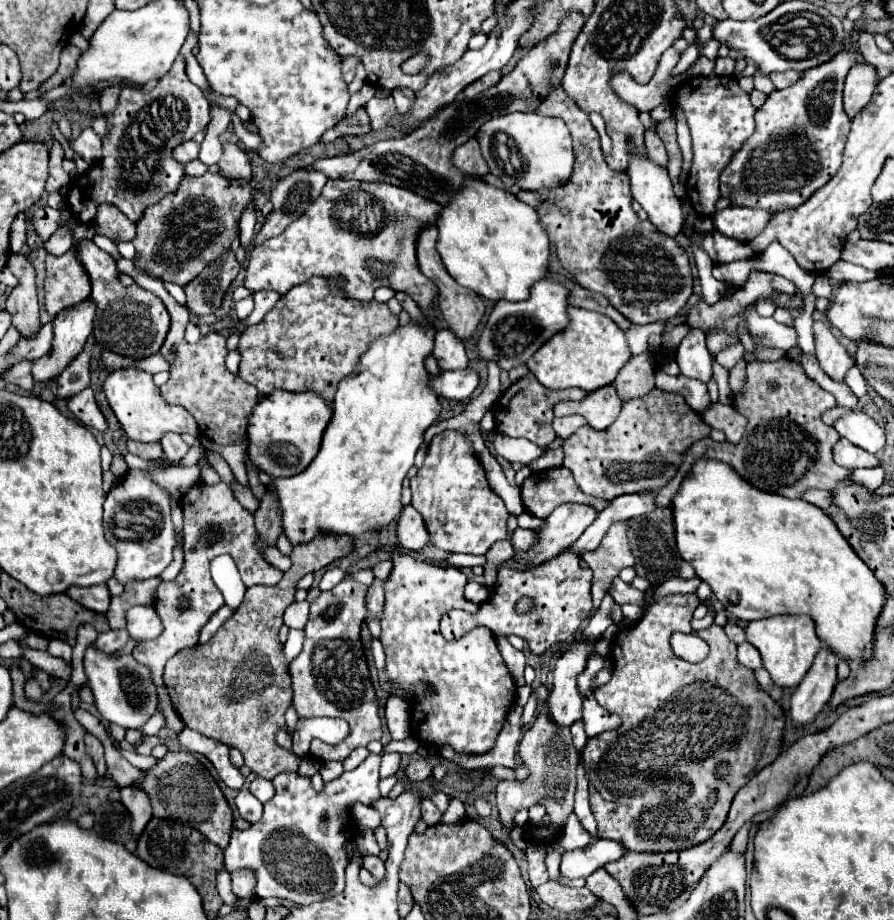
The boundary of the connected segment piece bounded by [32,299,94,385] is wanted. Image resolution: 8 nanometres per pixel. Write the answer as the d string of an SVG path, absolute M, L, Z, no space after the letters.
M86 299L84 303L64 309L54 319L54 341L48 355L32 363L34 383L48 383L56 379L84 349L88 335L92 333L94 303Z

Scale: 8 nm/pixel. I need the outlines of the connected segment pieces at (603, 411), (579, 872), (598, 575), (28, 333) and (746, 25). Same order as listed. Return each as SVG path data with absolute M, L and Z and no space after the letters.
M608 385L606 389L598 389L598 393L586 395L582 401L562 401L554 405L554 415L556 417L566 417L566 415L582 415L588 425L596 431L604 431L614 423L622 407L622 401L616 395L614 385Z
M598 839L582 849L568 851L562 857L560 863L560 873L564 877L588 877L608 861L618 861L626 855L626 847L618 841L608 841L608 839Z
M628 521L612 523L598 549L584 551L580 557L594 573L594 607L600 607L610 581L618 577L624 567L632 567L636 563L628 541Z
M10 255L8 269L18 277L20 285L12 289L6 299L6 309L12 315L12 325L20 331L22 337L34 337L42 323L40 323L40 305L36 295L36 273L30 259L22 255Z
M788 1L788 3L780 3L774 11L770 11L768 15L764 15L764 17L760 17L760 19L754 19L754 21L734 21L734 19L726 19L726 21L720 21L720 23L714 27L714 39L718 39L720 43L728 45L730 49L736 49L736 51L742 51L744 55L748 55L746 59L752 59L764 75L770 75L770 73L774 73L774 71L788 71L788 69L794 69L794 71L800 71L800 73L802 73L802 71L806 71L806 69L818 67L818 65L822 65L822 63L828 63L828 61L836 55L836 51L842 51L844 41L846 41L846 35L844 35L844 29L842 29L840 19L834 17L834 21L836 21L836 23L834 23L834 43L838 43L838 49L826 49L826 53L818 53L818 55L806 57L806 59L788 59L788 57L784 57L784 55L778 51L778 47L774 47L770 41L766 41L766 37L762 35L762 31L764 31L768 25L780 23L780 21L784 21L784 17L792 17L792 15L796 15L796 13L800 13L800 11L812 11L812 13L816 13L818 7L808 5L808 3L800 3L800 1Z

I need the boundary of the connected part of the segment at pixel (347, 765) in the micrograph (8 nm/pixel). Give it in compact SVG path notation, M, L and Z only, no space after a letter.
M358 747L358 749L354 749L354 751L346 757L346 761L344 761L344 771L352 771L352 769L356 769L366 757L368 757L368 749L366 749L366 747Z

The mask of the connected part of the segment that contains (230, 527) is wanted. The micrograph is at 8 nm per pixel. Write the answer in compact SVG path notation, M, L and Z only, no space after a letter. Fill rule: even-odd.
M196 481L182 495L182 513L184 513L184 567L174 581L162 581L156 589L154 609L164 625L162 633L156 639L140 643L132 655L140 665L146 665L152 673L152 679L158 687L164 687L164 665L166 661L186 647L194 647L198 643L200 629L208 623L208 619L224 605L224 597L214 585L210 577L210 561L216 555L228 553L240 571L242 583L246 587L254 585L276 585L282 579L282 571L270 567L258 553L258 533L254 527L254 517L234 499L230 487L226 483L206 485L204 481ZM182 597L190 599L190 609L180 611L178 601Z

